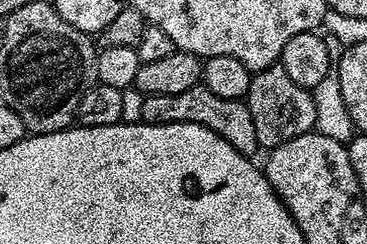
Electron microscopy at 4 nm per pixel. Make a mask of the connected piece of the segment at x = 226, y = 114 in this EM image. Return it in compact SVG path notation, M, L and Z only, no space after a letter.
M199 84L191 87L191 91L182 91L179 95L151 95L143 99L143 115L141 121L146 125L166 125L167 123L195 123L215 131L235 151L243 156L252 158L253 152L258 152L259 146L256 141L254 120L251 119L251 111L248 110L244 100L222 99L215 95L206 85Z

